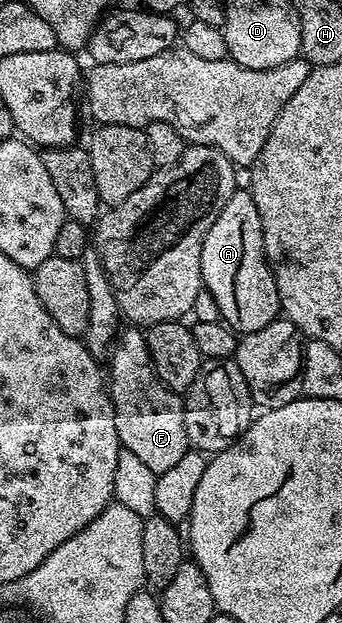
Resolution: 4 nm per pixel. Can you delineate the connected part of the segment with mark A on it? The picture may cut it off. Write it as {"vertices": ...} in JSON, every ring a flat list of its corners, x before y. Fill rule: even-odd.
{"vertices":[[236,189,229,204,221,208,221,216,213,220,201,248,201,276,206,293,211,293,219,309,218,317,236,331,244,335,257,332,280,317,277,284,263,247,261,216,257,216,250,189]]}

